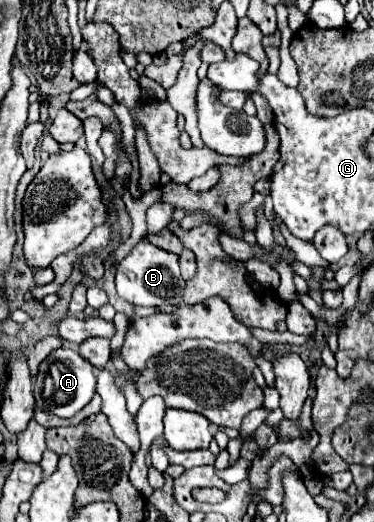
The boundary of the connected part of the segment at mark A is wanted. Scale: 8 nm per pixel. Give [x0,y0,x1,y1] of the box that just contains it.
[34,347,96,417]

